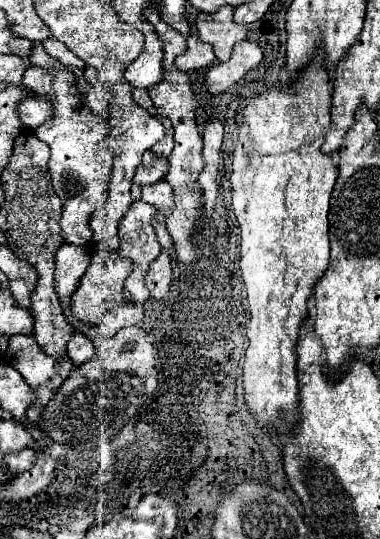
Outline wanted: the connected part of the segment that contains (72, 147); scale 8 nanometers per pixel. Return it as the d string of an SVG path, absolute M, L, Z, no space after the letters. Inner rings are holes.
M31 66L25 72L23 82L27 88L45 94L53 102L55 114L35 130L35 136L51 148L49 174L53 188L63 202L63 214L59 220L63 242L85 246L91 238L89 220L109 194L109 178L113 168L113 152L105 146L109 124L95 118L91 110L83 106L75 86L75 76L69 70L43 70Z

